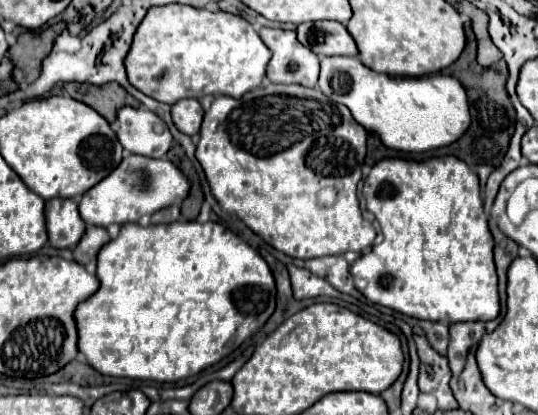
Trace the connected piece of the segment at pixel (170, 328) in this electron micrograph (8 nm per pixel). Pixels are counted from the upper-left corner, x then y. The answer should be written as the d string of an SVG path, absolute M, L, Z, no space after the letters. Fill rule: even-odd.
M181 221L181 223L169 223L169 225L147 225L141 227L137 223L127 223L121 225L121 231L117 239L111 239L97 255L97 279L99 279L99 289L93 293L87 301L79 303L75 309L75 323L77 323L77 333L79 333L79 351L85 355L87 363L111 377L127 377L127 379L141 379L141 381L179 381L191 375L197 375L205 367L215 365L221 361L225 355L231 353L233 347L241 345L245 339L253 335L255 329L259 329L275 311L275 281L269 271L269 265L265 259L251 249L243 239L233 235L229 229L223 229L219 223L207 221L207 223L197 223L197 221ZM235 339L233 347L227 343Z

